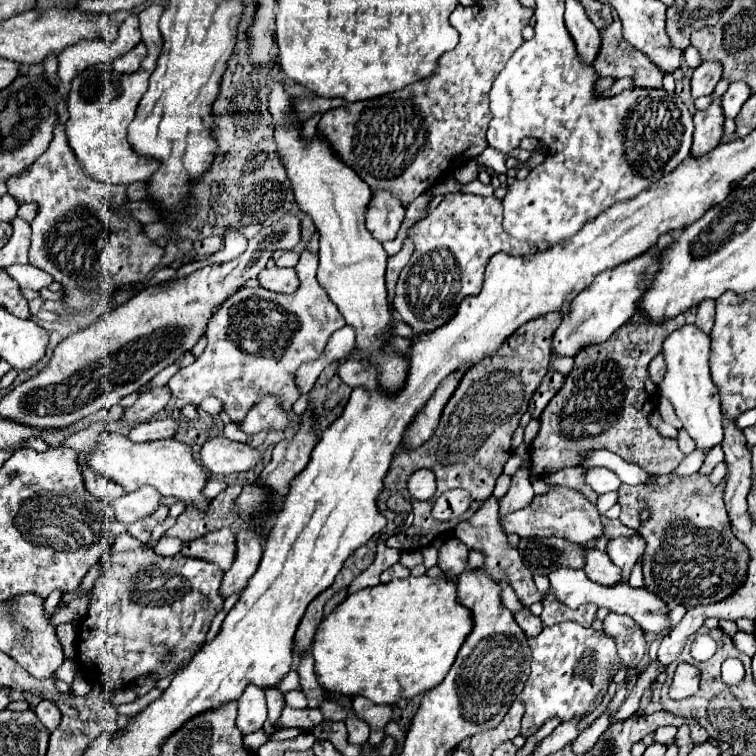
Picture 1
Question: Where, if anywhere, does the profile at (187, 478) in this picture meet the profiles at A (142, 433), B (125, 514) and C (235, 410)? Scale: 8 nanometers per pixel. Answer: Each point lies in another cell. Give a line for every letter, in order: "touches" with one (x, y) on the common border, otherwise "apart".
A: touches (149, 441)
B: touches (145, 486)
C: apart

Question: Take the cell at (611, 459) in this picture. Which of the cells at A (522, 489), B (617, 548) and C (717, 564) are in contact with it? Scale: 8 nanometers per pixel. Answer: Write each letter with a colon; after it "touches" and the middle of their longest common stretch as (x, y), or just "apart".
A: apart
B: apart
C: touches (635, 484)

